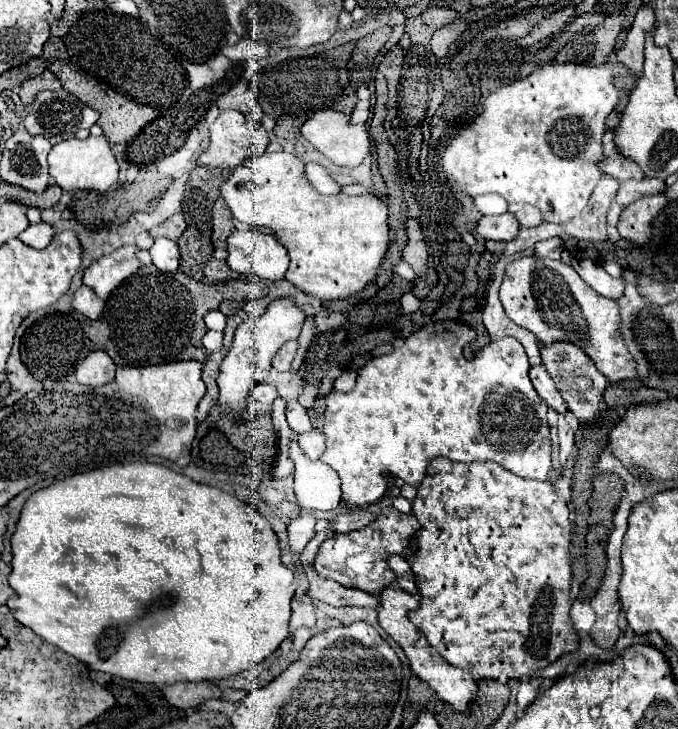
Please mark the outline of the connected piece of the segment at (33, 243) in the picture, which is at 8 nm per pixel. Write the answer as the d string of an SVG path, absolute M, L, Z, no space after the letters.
M35 224L35 226L29 226L27 230L23 230L19 234L19 240L31 248L37 248L37 250L43 250L49 246L53 238L53 228L49 224Z

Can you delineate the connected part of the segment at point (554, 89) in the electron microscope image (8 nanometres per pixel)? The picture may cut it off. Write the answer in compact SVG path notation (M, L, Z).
M549 62L539 66L527 78L521 78L499 92L485 98L481 114L459 132L451 144L440 152L439 164L448 180L471 194L499 194L507 202L527 202L543 212L547 222L569 222L579 214L601 178L601 170L595 160L601 154L601 136L605 132L605 118L613 112L619 90L615 88L615 76L627 70L619 64L607 62L603 66L579 66L579 64L557 64Z

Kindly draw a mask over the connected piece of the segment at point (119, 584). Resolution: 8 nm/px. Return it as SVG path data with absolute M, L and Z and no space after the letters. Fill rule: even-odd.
M127 462L97 468L69 476L31 494L17 522L17 530L11 538L11 548L13 572L9 574L9 584L17 592L17 596L13 596L13 600L9 600L7 606L13 612L13 616L23 626L39 634L43 640L59 646L63 652L75 656L93 670L101 670L133 682L158 686L175 682L221 680L259 666L289 636L291 600L295 596L297 584L293 572L279 558L279 540L271 524L253 506L239 502L237 498L229 496L227 492L215 486L193 482L191 478L177 474L161 464Z

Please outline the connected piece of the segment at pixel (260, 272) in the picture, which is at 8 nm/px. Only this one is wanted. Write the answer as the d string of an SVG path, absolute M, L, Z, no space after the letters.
M235 230L227 244L227 264L239 274L255 274L267 280L281 280L289 268L287 250L275 240L275 236L255 230Z

